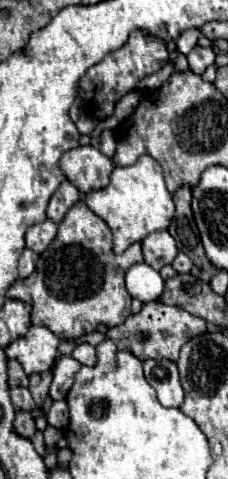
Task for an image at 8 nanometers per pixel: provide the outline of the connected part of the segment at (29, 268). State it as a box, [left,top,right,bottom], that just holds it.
[20,248,36,278]

